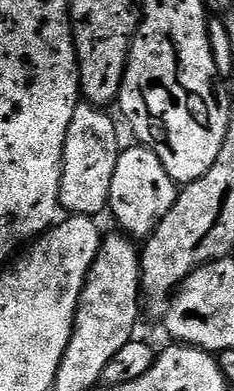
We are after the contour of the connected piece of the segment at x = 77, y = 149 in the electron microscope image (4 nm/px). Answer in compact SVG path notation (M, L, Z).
M88 103L78 104L75 115L71 119L71 127L67 127L67 139L61 164L61 182L59 183L59 203L66 214L74 217L96 218L97 213L105 213L109 208L111 195L111 175L115 175L115 163L119 152L117 145L117 125L108 117L104 108Z

